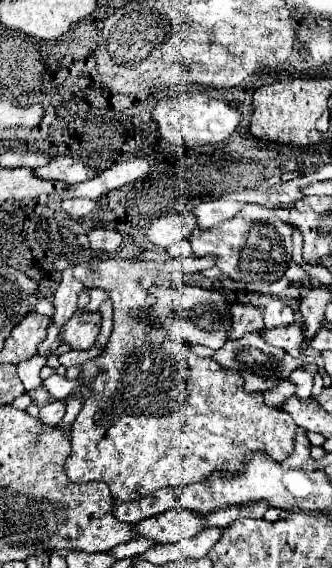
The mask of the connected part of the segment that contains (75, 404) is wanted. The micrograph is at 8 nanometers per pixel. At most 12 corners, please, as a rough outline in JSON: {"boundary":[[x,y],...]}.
{"boundary":[[70,396],[60,424],[72,424],[82,408],[82,400]]}

